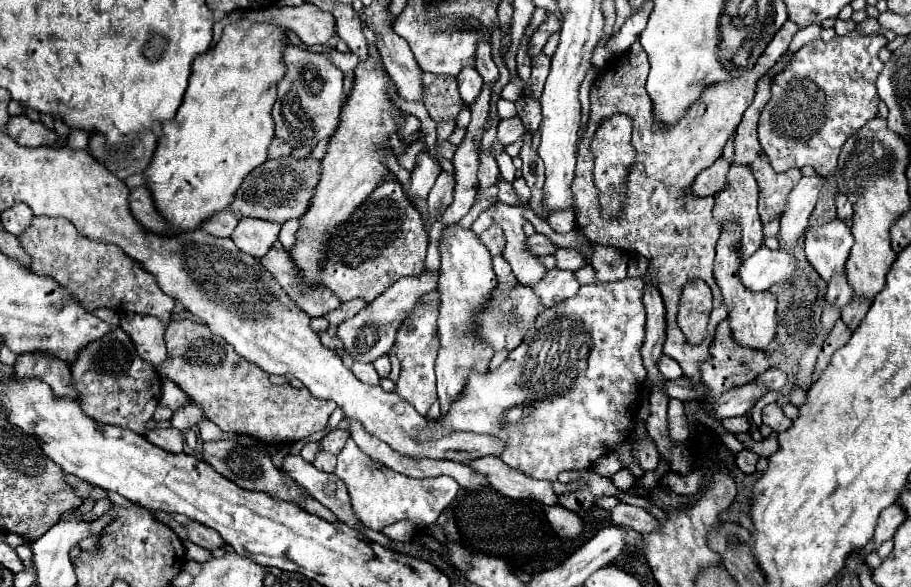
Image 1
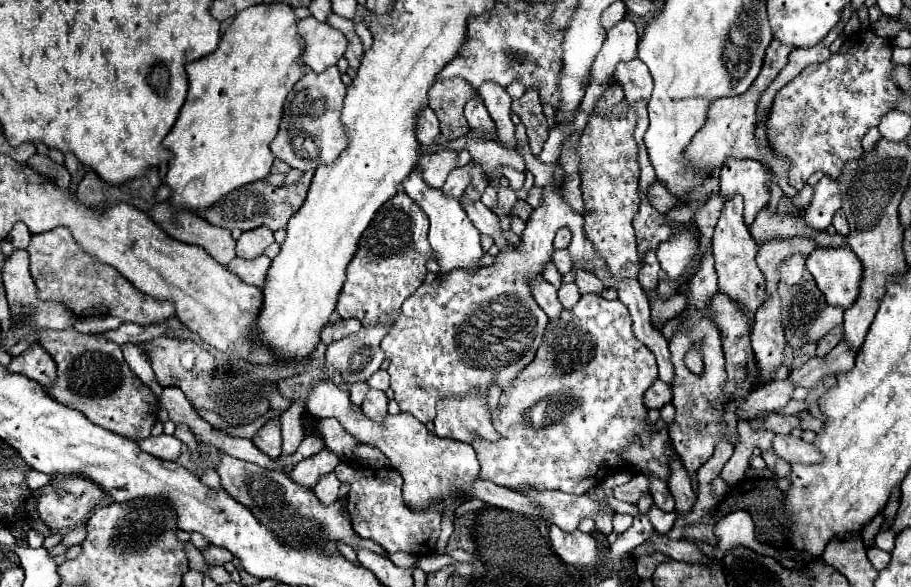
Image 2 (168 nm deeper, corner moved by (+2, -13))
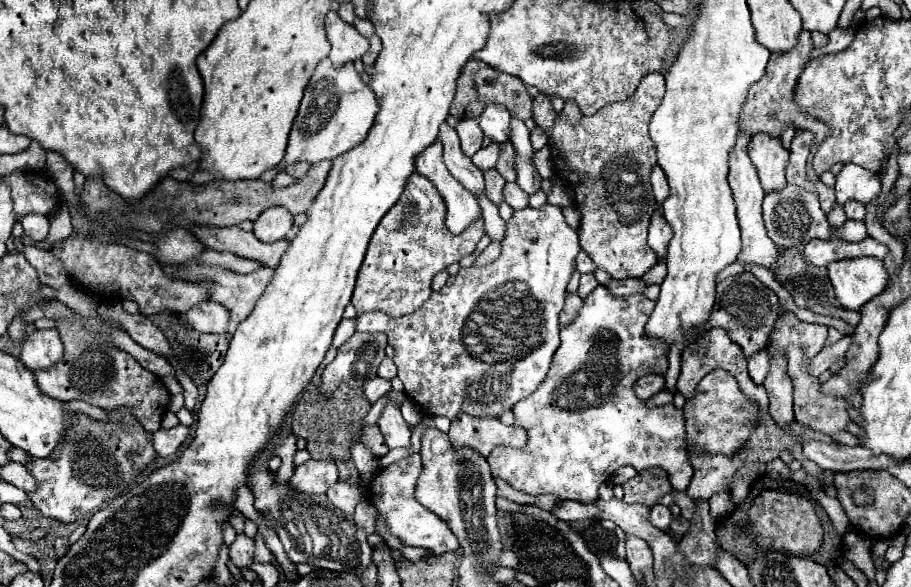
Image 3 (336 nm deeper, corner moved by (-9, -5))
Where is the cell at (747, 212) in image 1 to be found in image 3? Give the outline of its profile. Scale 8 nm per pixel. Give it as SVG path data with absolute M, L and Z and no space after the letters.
M756 134L748 144L748 154L758 170L764 192L782 190L786 186L784 168L788 162L788 150L780 138L768 134Z

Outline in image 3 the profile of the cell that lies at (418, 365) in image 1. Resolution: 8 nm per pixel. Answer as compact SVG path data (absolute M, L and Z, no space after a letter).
M546 204L540 210L534 210L534 208L516 210L512 214L512 218L506 222L506 234L504 234L500 244L502 244L502 254L498 260L494 260L492 264L482 266L482 268L460 268L460 272L456 276L450 276L446 286L440 292L432 292L432 296L416 312L400 316L400 318L392 318L386 312L368 312L368 314L356 316L356 330L358 332L384 332L388 336L388 344L394 348L394 364L398 368L398 378L404 382L404 392L418 404L422 414L428 414L428 416L438 414L438 416L446 416L448 420L454 420L460 412L468 412L470 416L496 416L496 418L500 418L500 414L504 410L514 408L516 402L530 396L548 374L548 368L552 364L552 356L560 346L558 314L564 308L564 296L566 296L566 286L570 282L570 276L576 272L574 260L576 260L576 254L580 252L578 234L574 228L570 228L566 224L564 214L558 206Z

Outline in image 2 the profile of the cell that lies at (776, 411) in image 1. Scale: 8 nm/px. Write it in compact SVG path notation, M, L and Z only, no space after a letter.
M775 434L773 450L777 456L781 456L787 462L815 464L821 460L821 454L817 452L817 448L813 448L813 444L807 444L791 434Z

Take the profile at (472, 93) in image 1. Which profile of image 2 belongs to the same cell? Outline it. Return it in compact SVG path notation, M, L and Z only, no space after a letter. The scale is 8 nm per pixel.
M479 96L471 98L465 104L465 118L467 118L471 128L479 128L479 130L485 130L485 132L495 132L491 116L489 116L489 112L487 112L487 108L485 108L485 104Z

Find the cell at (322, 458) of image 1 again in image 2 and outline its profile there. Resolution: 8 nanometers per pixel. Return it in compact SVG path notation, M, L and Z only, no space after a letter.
M329 472L329 474L321 476L321 480L317 480L313 492L317 494L317 498L319 498L323 504L331 504L331 502L337 500L339 486L341 486L341 482L337 480L335 472Z

